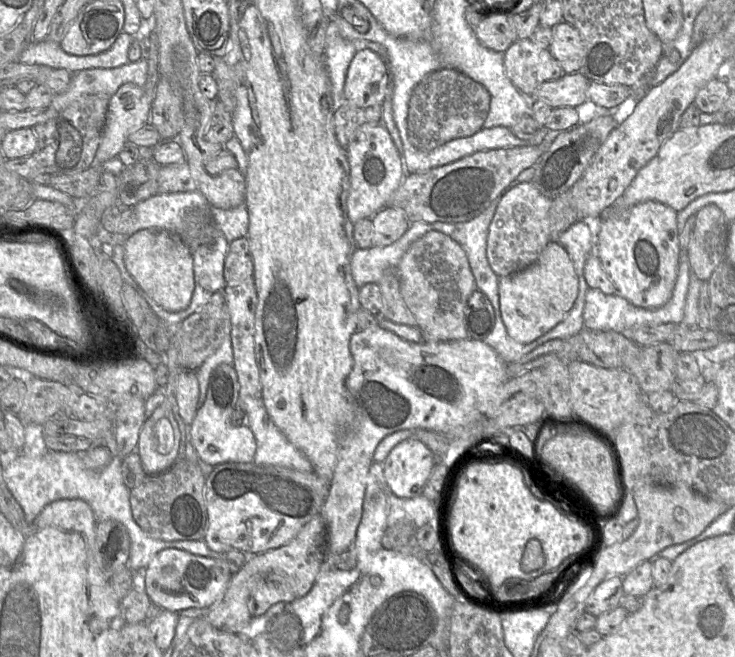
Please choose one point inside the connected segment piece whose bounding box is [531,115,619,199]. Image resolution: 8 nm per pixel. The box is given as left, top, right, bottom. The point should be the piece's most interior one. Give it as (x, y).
(557, 170)

